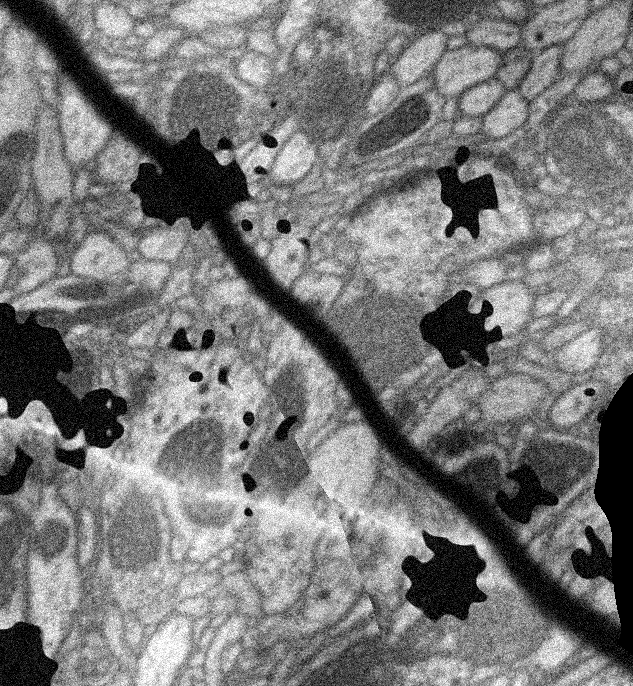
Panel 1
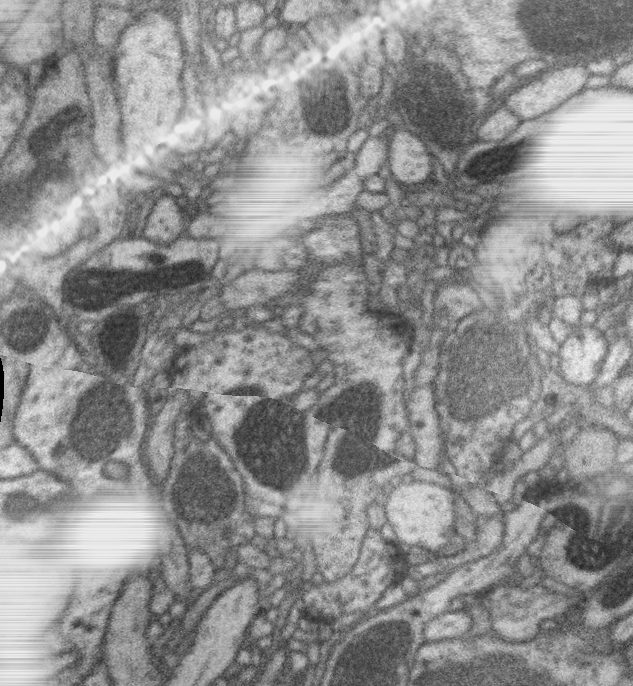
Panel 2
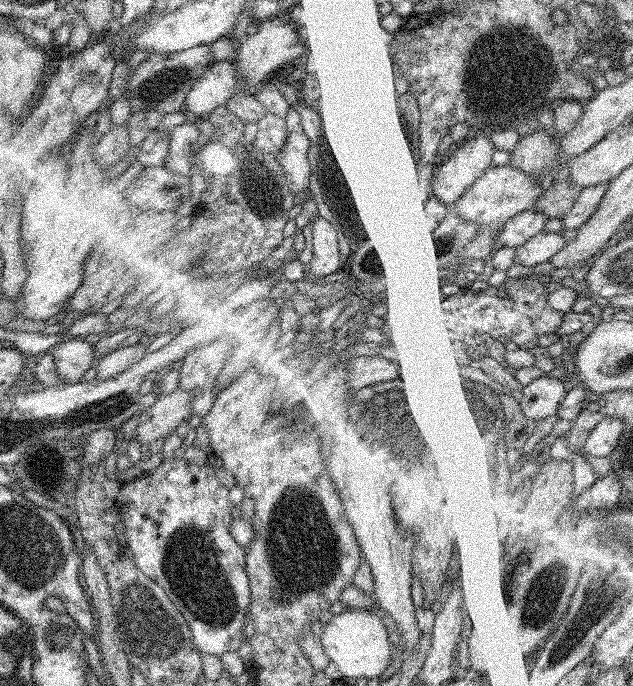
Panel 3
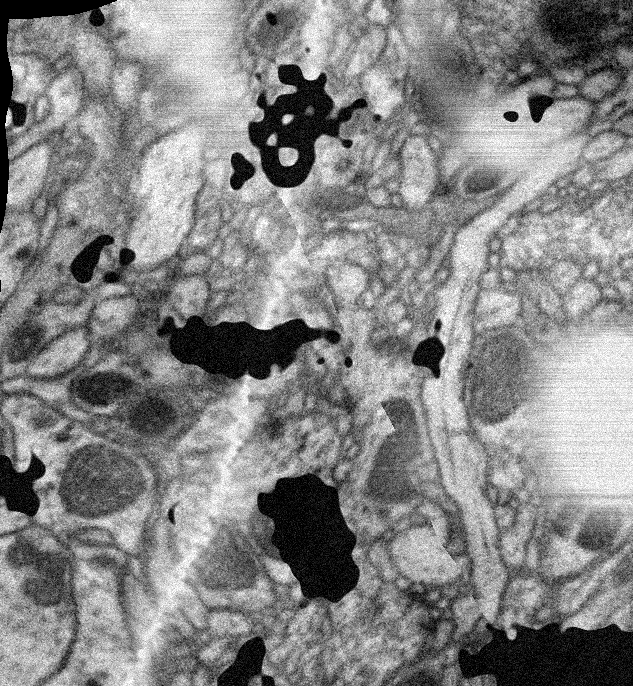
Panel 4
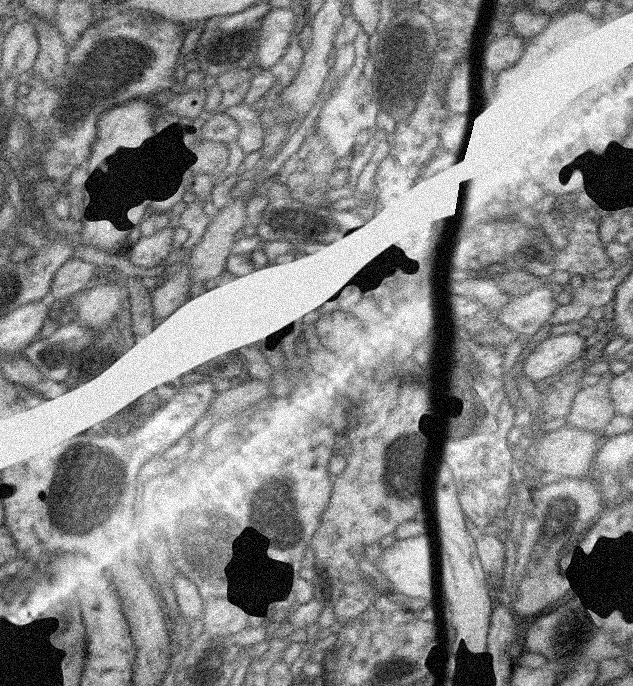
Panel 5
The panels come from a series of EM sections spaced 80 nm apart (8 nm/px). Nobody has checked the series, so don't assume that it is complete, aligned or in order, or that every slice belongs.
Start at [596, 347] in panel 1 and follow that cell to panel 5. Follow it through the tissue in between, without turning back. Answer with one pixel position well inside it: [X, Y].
[625, 391]

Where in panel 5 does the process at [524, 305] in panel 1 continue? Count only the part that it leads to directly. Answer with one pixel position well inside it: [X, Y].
[559, 351]

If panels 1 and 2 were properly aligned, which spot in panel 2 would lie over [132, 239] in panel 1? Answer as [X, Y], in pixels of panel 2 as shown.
[191, 214]

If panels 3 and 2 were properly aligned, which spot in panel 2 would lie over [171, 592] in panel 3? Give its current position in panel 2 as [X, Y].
[238, 455]

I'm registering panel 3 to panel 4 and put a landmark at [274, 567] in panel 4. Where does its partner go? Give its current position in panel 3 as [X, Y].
[205, 631]

